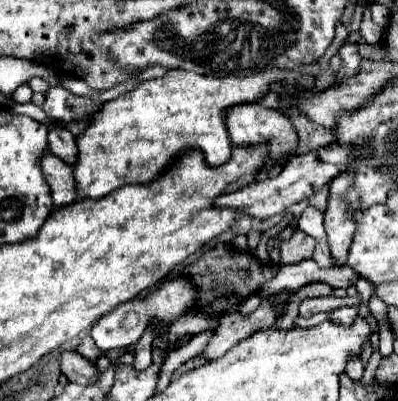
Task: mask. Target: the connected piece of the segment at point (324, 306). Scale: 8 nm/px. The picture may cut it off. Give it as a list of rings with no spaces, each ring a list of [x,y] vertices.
[[[314,297],[302,301],[299,306],[299,316],[308,318],[315,313],[329,313],[339,307],[359,307],[361,299],[359,297]]]

